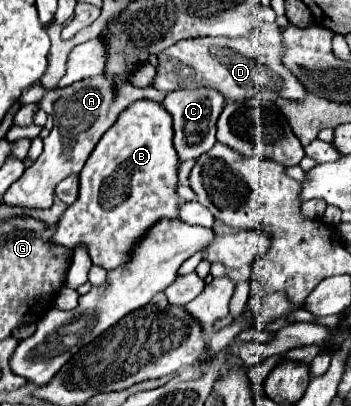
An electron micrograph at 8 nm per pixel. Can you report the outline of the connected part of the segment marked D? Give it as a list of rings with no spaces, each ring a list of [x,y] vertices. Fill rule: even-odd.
[[[257,23],[249,37],[197,37],[185,39],[165,49],[159,57],[155,89],[169,93],[177,89],[215,89],[225,97],[225,103],[237,103],[245,99],[275,101],[279,97],[289,101],[303,101],[307,89],[301,81],[283,65],[283,37],[277,23]]]

